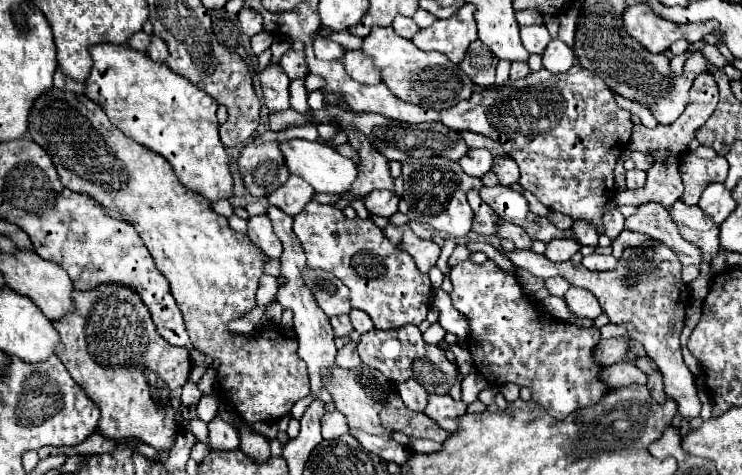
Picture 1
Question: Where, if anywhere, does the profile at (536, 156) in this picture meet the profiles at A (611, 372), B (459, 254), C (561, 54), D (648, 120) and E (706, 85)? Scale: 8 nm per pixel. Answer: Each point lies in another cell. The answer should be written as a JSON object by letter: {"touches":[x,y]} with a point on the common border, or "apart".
{"A":"apart","B":"apart","C":{"touches":[562,71]},"D":{"touches":[618,105]},"E":{"touches":[629,138]}}

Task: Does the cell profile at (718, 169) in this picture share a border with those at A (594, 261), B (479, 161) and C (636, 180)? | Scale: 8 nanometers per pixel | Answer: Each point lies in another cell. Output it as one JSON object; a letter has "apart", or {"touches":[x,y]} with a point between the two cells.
{"A":"apart","B":"apart","C":"apart"}

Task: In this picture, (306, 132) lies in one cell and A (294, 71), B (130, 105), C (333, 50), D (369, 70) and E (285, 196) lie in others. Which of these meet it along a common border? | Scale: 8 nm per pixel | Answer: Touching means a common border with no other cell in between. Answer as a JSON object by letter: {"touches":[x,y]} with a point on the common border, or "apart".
{"A":"apart","B":"apart","C":"apart","D":"apart","E":"apart"}

